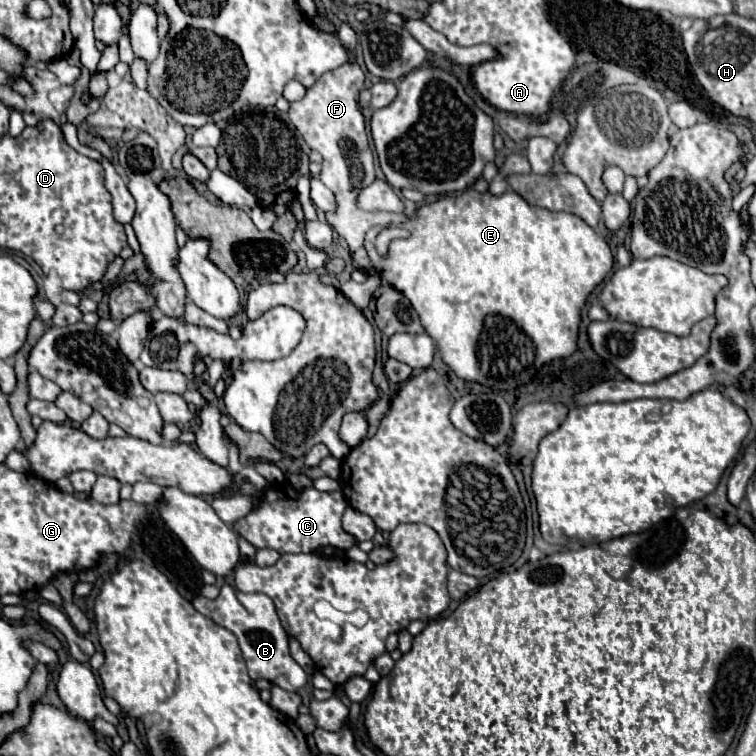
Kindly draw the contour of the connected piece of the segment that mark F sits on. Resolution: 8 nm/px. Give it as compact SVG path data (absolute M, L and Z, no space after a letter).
M341 65L335 71L325 73L315 85L311 85L303 99L293 101L289 109L289 119L303 135L307 145L323 155L323 171L319 179L335 193L335 213L325 213L327 223L347 241L351 255L363 247L365 233L375 225L401 225L409 217L407 215L391 215L391 213L367 213L357 207L359 191L375 181L375 165L373 153L365 133L365 121L357 103L359 91L363 89L363 71L359 65Z

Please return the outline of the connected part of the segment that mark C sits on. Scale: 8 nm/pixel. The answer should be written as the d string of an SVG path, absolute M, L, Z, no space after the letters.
M289 485L289 495L277 495L275 499L263 499L255 509L251 509L249 515L239 519L233 529L247 539L257 549L275 549L281 555L283 553L313 553L319 547L337 547L337 549L349 549L357 541L353 535L345 533L341 527L341 517L347 507L347 501L341 491L333 493L321 493L313 487L309 489L293 489Z

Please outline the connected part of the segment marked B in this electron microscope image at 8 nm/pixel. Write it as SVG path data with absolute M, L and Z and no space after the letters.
M225 583L217 599L207 599L203 595L197 595L193 597L191 603L201 615L213 619L217 625L235 633L251 679L269 679L273 685L279 685L285 691L297 691L307 685L309 681L307 673L289 655L287 633L277 617L271 597L267 597L265 593L243 593Z

